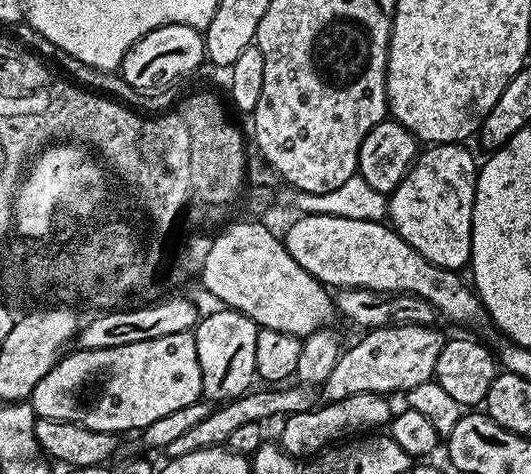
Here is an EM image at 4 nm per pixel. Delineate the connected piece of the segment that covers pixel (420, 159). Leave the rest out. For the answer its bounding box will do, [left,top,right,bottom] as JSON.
[387,143,478,272]

